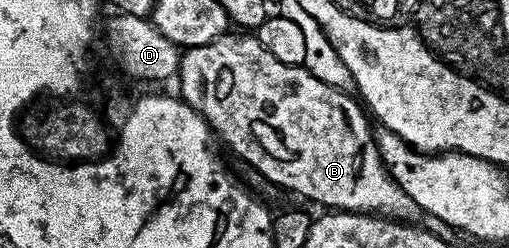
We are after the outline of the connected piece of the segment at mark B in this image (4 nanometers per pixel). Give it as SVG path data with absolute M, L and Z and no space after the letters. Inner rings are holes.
M225 34L219 36L214 42L210 42L206 46L187 49L181 55L180 71L178 73L180 89L178 89L178 92L195 112L200 113L204 117L204 121L207 122L208 127L212 129L213 133L218 134L219 139L221 136L249 164L247 166L249 169L259 172L265 181L269 180L270 183L277 184L280 188L289 188L292 192L301 192L306 199L313 200L316 204L325 204L325 209L328 210L343 210L345 212L359 212L361 214L380 213L395 218L400 222L415 224L423 223L424 220L427 221L429 219L428 212L422 210L422 206L418 206L418 202L414 202L414 198L410 198L410 194L406 194L406 190L402 190L402 186L398 186L398 182L388 173L387 168L384 167L384 163L380 157L380 151L376 145L373 129L368 129L369 117L366 115L361 101L355 95L344 92L340 88L330 86L326 82L322 82L322 78L314 78L314 74L310 74L307 68L299 64L278 62L278 58L274 58L274 54L270 54L270 50L266 50L266 46L262 46L262 42L258 42L255 35L232 35Z

